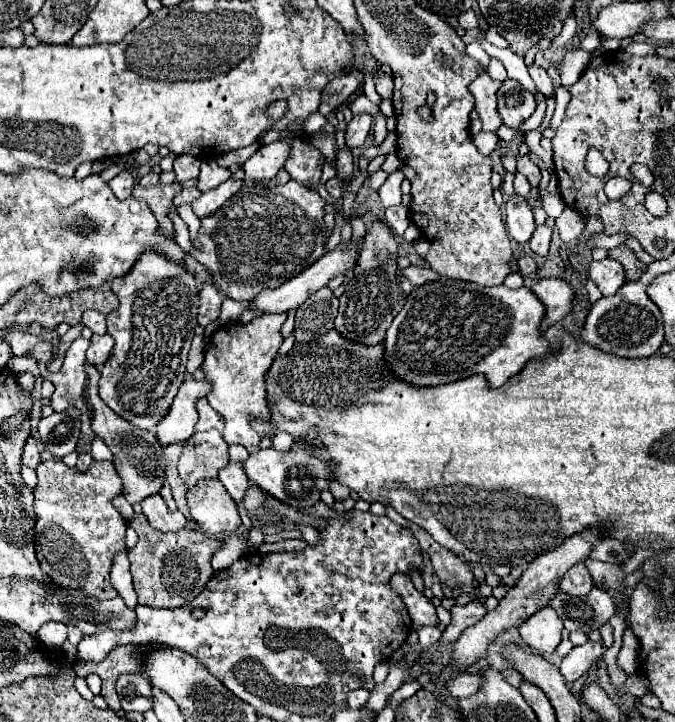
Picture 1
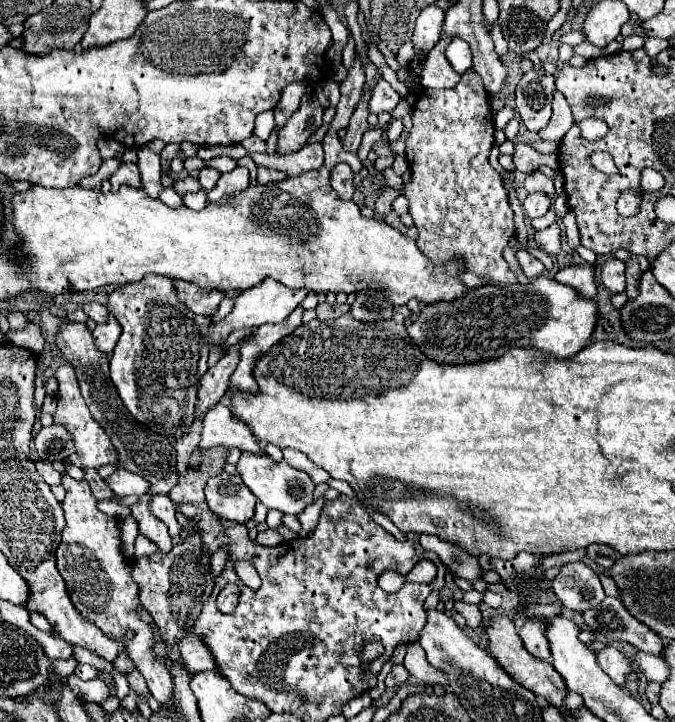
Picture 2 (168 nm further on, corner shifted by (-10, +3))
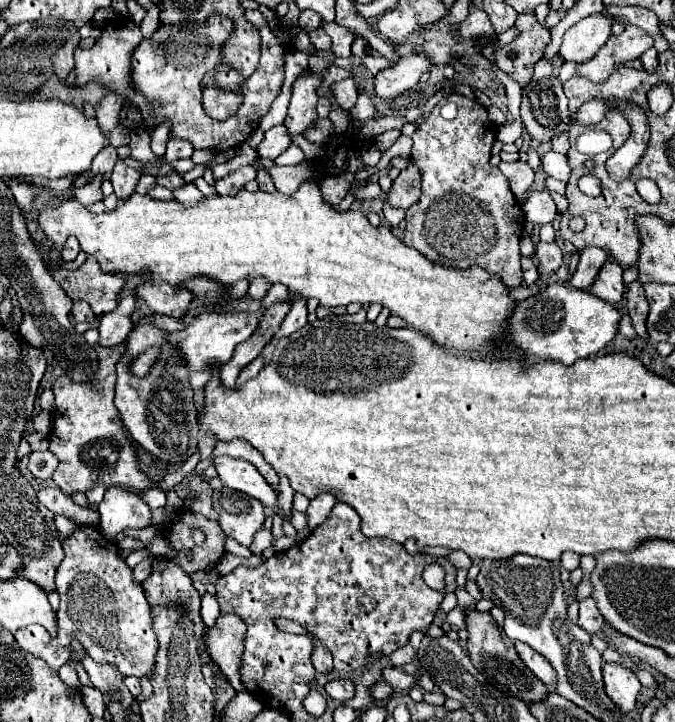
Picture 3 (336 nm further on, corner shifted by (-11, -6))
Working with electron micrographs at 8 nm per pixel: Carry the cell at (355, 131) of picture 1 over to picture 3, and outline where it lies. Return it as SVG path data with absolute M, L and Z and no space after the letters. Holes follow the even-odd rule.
M413 52L407 58L399 60L393 68L375 74L375 92L383 100L393 100L403 92L415 88L421 74L429 72L431 68L433 64L429 62L427 56L423 56L421 52L419 54Z

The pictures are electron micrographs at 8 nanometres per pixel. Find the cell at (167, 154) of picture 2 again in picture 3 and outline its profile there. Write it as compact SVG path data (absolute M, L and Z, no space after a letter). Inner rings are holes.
M171 138L167 142L167 152L165 152L165 160L173 162L173 160L179 160L179 158L191 158L193 154L193 146L189 146L191 142L185 142L185 140L179 140L179 138Z

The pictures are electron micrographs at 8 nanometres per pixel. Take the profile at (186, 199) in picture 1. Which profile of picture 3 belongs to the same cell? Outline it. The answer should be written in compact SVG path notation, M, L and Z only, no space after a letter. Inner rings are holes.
M169 172L167 176L155 176L155 180L159 182L159 184L163 184L165 188L169 188L169 190L177 190L177 188L181 188L183 184L185 184L185 180L183 180L183 176L179 174L179 172Z

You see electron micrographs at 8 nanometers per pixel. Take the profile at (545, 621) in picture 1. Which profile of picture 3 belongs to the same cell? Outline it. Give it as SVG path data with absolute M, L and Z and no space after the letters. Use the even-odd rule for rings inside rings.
M515 642L515 650L519 654L519 658L525 662L525 666L535 674L535 678L539 678L549 692L557 690L557 672L555 668L547 662L547 658L543 658L539 652L535 652L531 646L523 644L523 642Z

